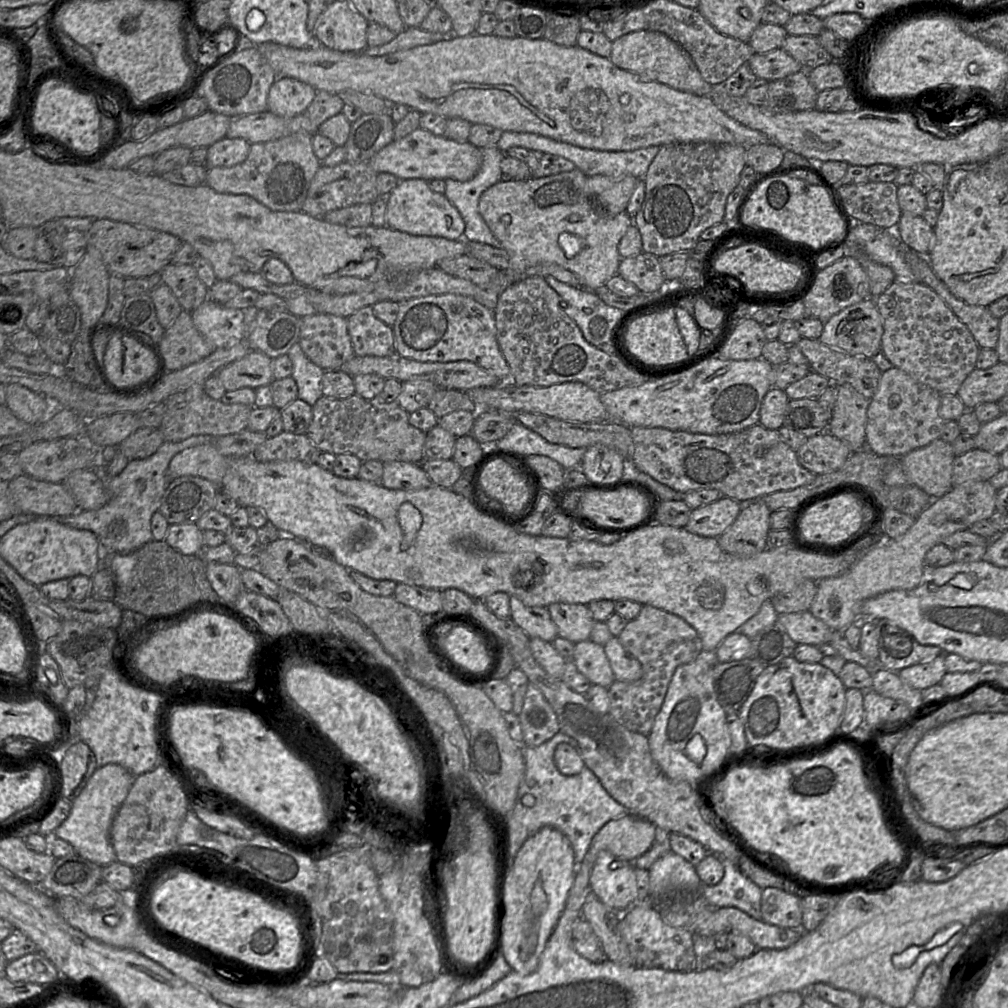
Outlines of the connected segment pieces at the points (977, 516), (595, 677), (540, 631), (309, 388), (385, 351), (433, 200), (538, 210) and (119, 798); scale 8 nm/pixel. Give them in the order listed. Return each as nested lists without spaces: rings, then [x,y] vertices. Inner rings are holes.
[[[973,481],[953,486],[944,496],[933,499],[932,503],[916,518],[913,526],[900,538],[886,539],[868,551],[844,574],[825,578],[817,582],[817,594],[809,609],[811,614],[823,621],[834,631],[842,632],[853,623],[860,623],[863,601],[891,590],[913,590],[919,586],[923,576],[927,552],[943,539],[957,531],[967,530],[980,520],[988,520],[996,511],[996,490],[989,481]]]
[[[590,639],[575,643],[571,660],[592,684],[608,688],[616,680],[604,646]]]
[[[510,595],[510,609],[510,618],[530,638],[540,638],[552,643],[559,636],[547,607],[527,606],[518,597]]]
[[[299,342],[295,343],[287,354],[293,364],[291,377],[298,387],[298,399],[313,406],[323,395],[321,381],[325,371],[305,355]]]
[[[365,306],[347,317],[347,329],[357,356],[384,357],[395,352],[392,327],[378,319],[372,306]]]
[[[423,179],[400,180],[387,199],[386,226],[411,235],[437,236],[459,240],[464,236],[465,222],[444,194],[435,192]]]
[[[577,168],[569,172],[563,172],[544,178],[529,178],[526,180],[511,180],[506,182],[500,181],[482,193],[479,200],[479,212],[493,235],[501,243],[501,248],[506,250],[509,254],[508,267],[504,271],[510,276],[510,285],[521,280],[523,277],[526,277],[525,271],[528,268],[541,263],[553,263],[573,272],[580,280],[581,287],[591,291],[595,291],[598,288],[605,286],[613,276],[618,274],[618,268],[621,262],[618,245],[630,225],[634,223],[633,217],[631,217],[626,211],[615,216],[610,216],[595,205],[594,200],[587,194],[587,176]]]
[[[112,763],[97,768],[79,795],[71,802],[68,817],[53,831],[52,837],[67,841],[79,856],[101,867],[117,861],[111,842],[111,827],[134,778],[135,776],[119,764]]]

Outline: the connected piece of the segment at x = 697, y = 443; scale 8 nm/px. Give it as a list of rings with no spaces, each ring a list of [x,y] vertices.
[[[760,423],[737,432],[716,435],[639,426],[631,427],[631,433],[634,442],[631,469],[646,473],[683,494],[697,489],[717,489],[724,497],[738,502],[757,500],[778,491],[804,486],[817,476],[800,464],[797,452],[783,441],[778,430],[770,430]]]

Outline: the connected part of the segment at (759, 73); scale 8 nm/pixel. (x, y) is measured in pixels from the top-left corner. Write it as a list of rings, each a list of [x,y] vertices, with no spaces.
[[[782,48],[766,53],[754,53],[748,63],[757,78],[768,81],[782,79],[801,71],[799,62]]]

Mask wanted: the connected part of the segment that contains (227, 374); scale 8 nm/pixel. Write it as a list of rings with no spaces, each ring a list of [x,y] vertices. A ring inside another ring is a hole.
[[[250,350],[243,358],[222,367],[217,377],[226,391],[270,385],[273,380],[272,360],[260,351]]]

